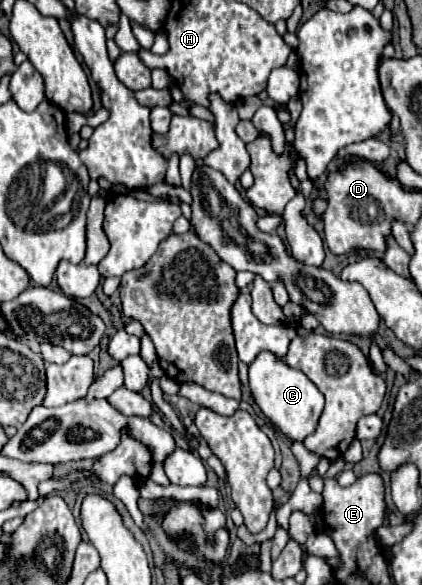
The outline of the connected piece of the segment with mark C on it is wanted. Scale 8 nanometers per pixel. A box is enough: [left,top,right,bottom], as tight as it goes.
[249,351,325,441]

